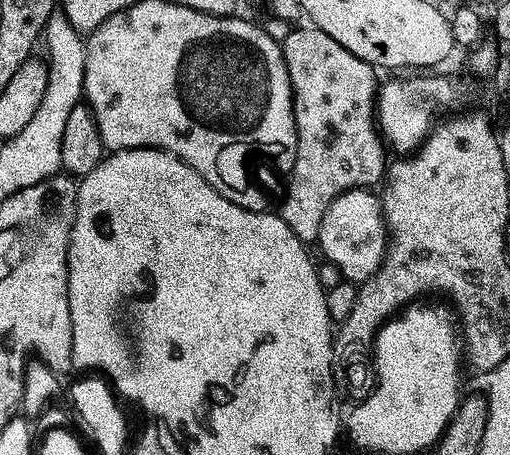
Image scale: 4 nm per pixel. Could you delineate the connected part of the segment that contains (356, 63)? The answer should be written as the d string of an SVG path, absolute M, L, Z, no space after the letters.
M314 27L306 28L293 30L281 41L295 96L297 123L297 159L289 178L291 186L287 189L281 216L293 235L311 247L318 242L321 223L335 200L354 189L371 189L375 184L378 186L386 178L389 149L377 124L377 94L381 80L375 66L365 63L365 59L357 59L353 51L345 51L345 47L341 47L333 35L325 35L325 31Z

